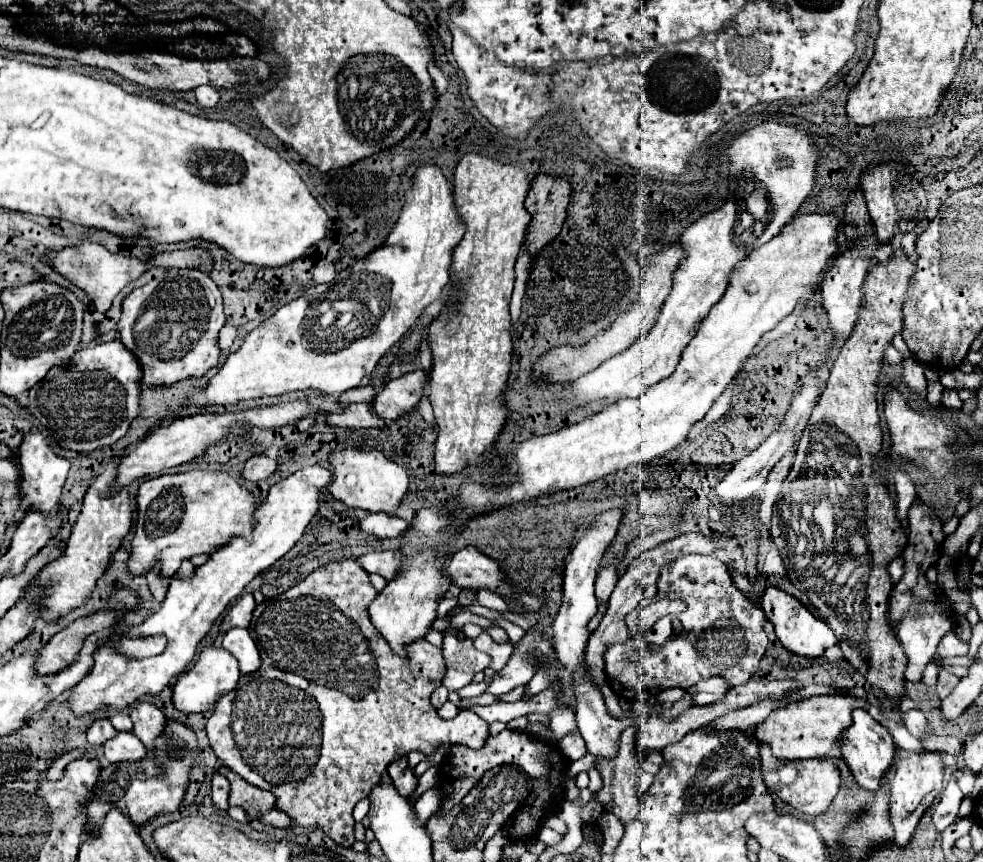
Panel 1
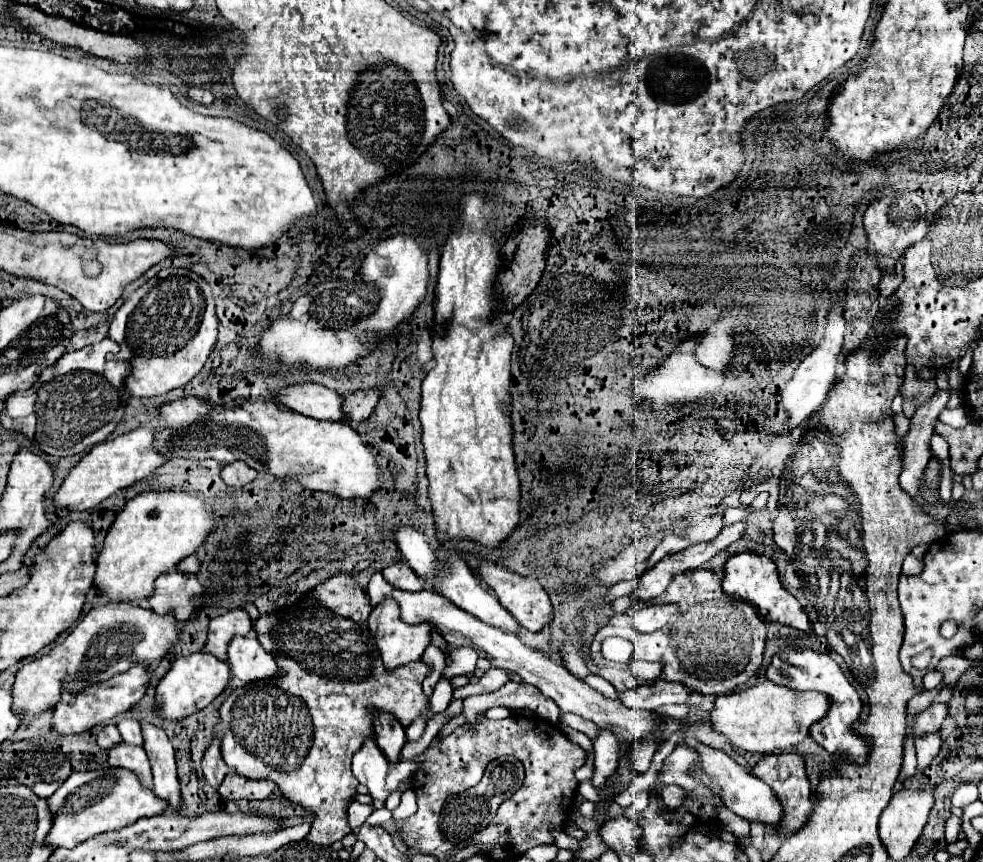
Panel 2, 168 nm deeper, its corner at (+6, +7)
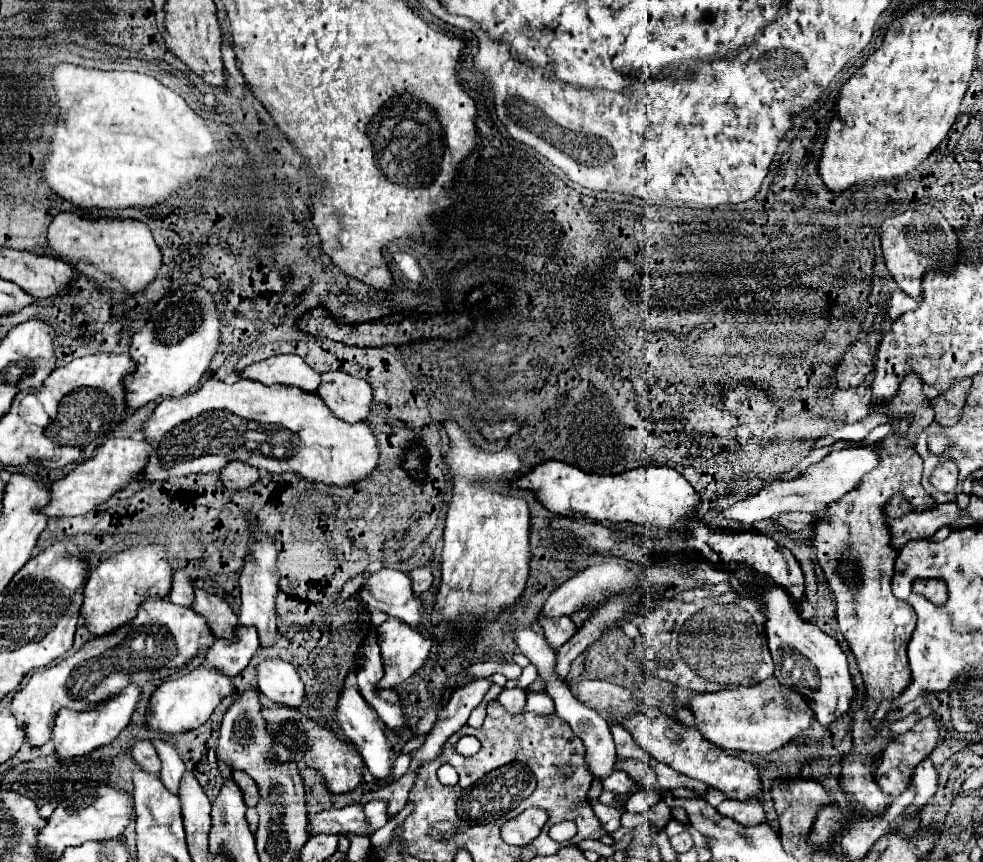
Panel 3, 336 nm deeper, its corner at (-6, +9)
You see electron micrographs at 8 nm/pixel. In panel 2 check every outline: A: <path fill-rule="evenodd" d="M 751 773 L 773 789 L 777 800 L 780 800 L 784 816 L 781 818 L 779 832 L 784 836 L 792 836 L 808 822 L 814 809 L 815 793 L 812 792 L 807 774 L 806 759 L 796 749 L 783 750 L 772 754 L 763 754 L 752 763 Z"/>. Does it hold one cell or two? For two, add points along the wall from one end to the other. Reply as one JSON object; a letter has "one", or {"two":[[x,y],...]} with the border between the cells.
{"A":"one"}

